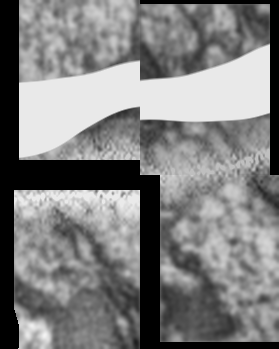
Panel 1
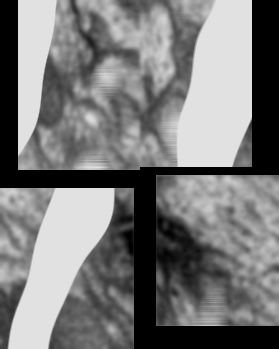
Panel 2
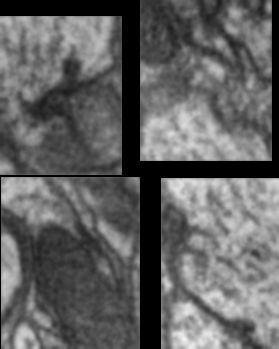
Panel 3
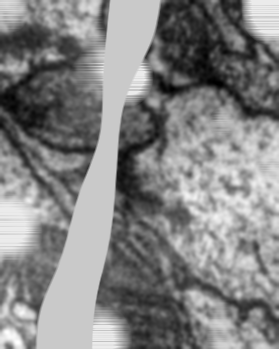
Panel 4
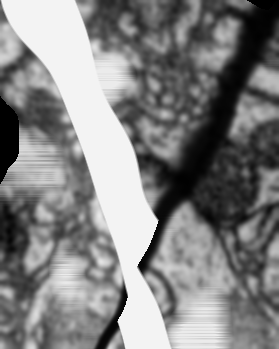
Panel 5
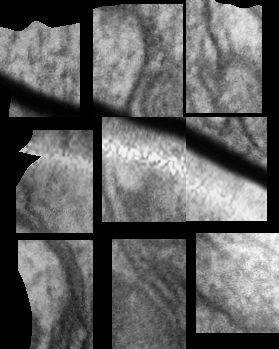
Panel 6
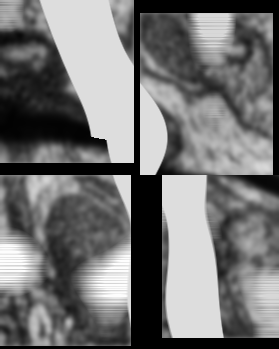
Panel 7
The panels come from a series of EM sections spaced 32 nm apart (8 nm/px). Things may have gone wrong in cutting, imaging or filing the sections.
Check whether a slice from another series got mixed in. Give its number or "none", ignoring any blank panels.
5

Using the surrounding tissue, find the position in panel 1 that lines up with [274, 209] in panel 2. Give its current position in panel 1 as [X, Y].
[273, 244]

